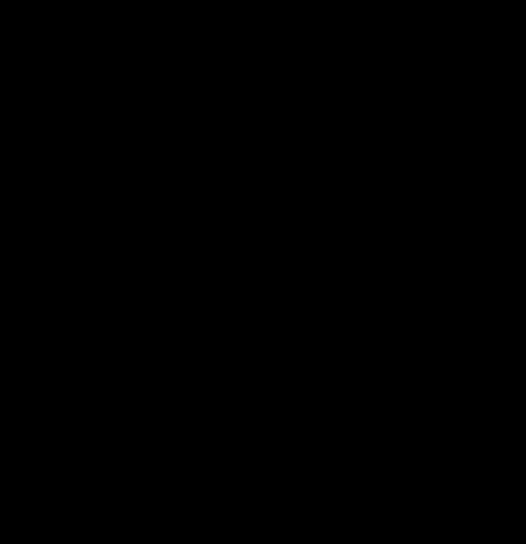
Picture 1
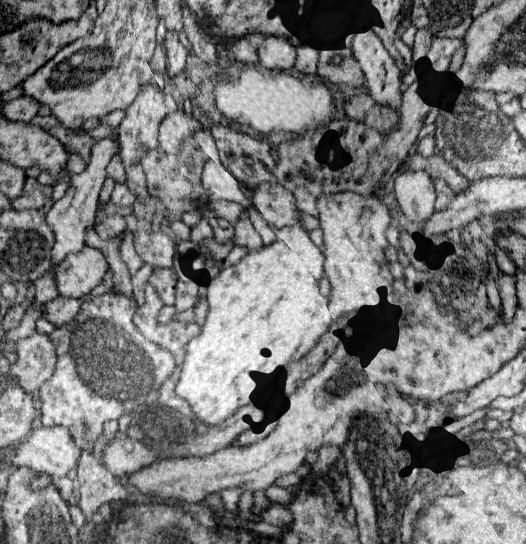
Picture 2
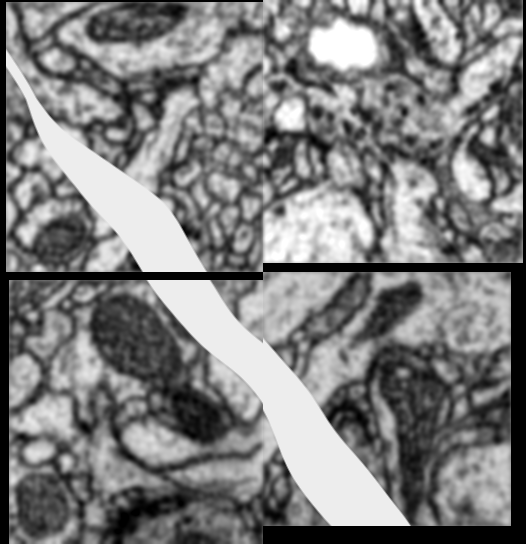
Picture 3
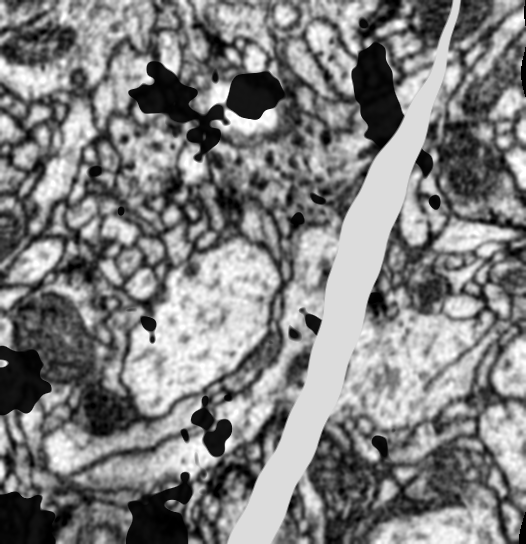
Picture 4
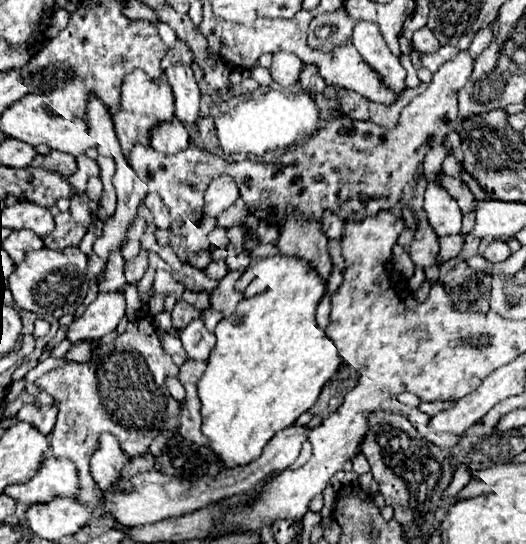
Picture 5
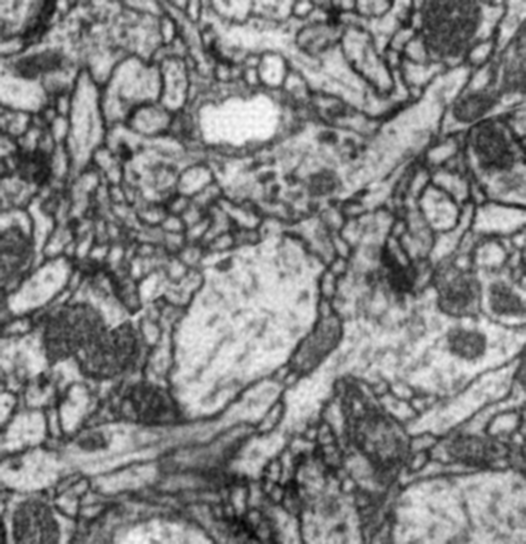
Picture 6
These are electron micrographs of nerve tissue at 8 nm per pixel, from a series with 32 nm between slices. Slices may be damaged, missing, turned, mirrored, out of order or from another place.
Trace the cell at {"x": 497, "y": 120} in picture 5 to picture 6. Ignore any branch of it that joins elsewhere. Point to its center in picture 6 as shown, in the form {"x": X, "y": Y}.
{"x": 518, "y": 181}

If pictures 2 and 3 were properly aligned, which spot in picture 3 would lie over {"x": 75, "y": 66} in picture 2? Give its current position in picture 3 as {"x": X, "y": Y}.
{"x": 124, "y": 18}

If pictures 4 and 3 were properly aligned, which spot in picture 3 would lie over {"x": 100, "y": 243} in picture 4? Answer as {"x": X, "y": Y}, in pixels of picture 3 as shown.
{"x": 205, "y": 199}

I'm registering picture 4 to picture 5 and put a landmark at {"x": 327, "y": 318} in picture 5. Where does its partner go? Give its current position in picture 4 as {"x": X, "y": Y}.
{"x": 278, "y": 309}

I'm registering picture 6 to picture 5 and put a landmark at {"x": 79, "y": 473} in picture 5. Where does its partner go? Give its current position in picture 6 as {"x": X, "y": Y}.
{"x": 52, "y": 427}

